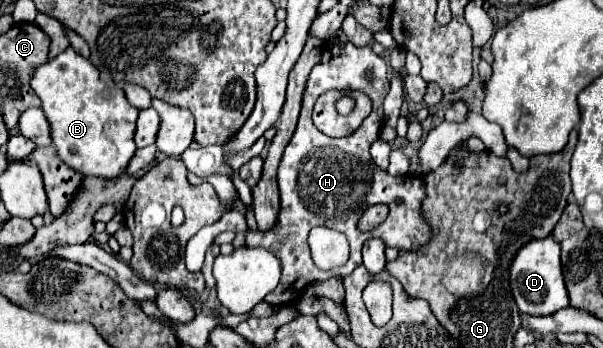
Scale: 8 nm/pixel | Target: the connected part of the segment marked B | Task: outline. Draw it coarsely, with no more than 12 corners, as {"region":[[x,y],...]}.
{"region":[[72,47],[18,129],[82,175],[118,179],[138,109]]}

